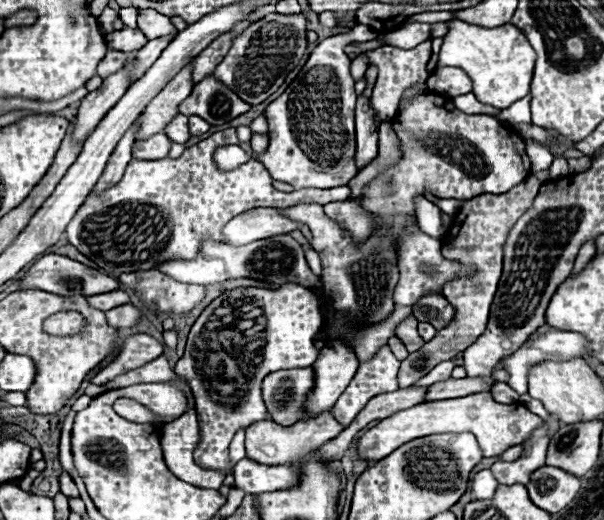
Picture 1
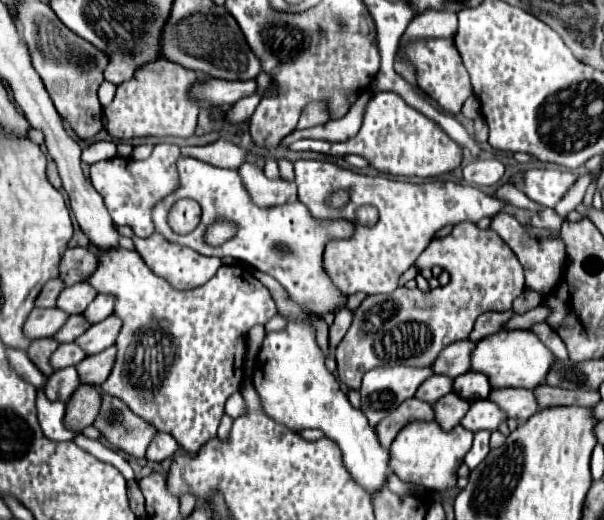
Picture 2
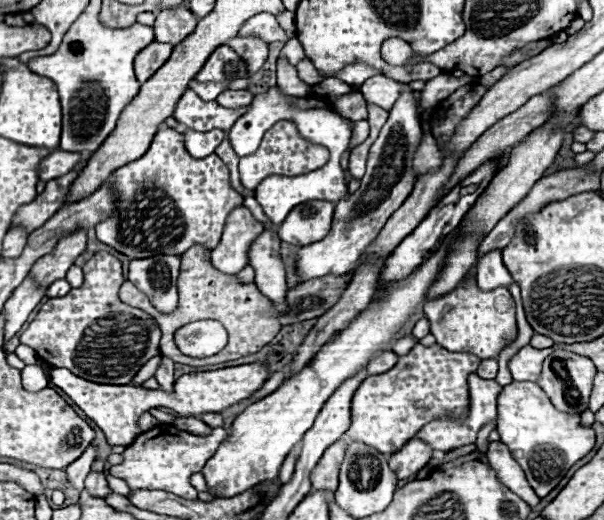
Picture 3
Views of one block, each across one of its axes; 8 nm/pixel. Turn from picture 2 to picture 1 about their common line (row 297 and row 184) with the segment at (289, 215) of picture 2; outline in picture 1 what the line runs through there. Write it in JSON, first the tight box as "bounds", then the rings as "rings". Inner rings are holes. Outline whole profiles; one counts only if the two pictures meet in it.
{"bounds":[214,24,378,190],"rings":[[[356,24],[346,34],[338,34],[338,36],[322,40],[310,54],[310,58],[304,64],[304,68],[300,70],[298,78],[286,88],[286,92],[280,98],[276,98],[274,102],[268,104],[264,116],[268,118],[268,126],[270,126],[270,146],[266,148],[266,152],[258,155],[255,152],[248,154],[239,145],[222,146],[217,148],[214,153],[214,161],[218,168],[223,171],[232,170],[253,158],[266,166],[266,170],[270,172],[270,176],[274,180],[292,184],[296,190],[300,190],[300,188],[336,188],[336,186],[348,184],[358,174],[358,168],[354,162],[354,154],[356,154],[356,136],[354,136],[356,92],[354,92],[354,84],[356,82],[350,74],[350,58],[344,54],[344,48],[352,42],[372,40],[376,36],[378,34],[372,32],[368,26]]]}

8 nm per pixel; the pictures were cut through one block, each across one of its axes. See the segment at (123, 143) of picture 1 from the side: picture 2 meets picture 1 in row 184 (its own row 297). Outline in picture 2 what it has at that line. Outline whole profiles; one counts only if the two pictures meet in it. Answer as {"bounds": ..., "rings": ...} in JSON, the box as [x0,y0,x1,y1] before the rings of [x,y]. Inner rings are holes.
{"bounds":[84,294,114,324],"rings":[[[98,294],[94,298],[94,302],[90,302],[90,306],[84,310],[84,318],[90,322],[90,324],[96,324],[96,322],[102,322],[104,318],[108,318],[114,310],[114,298],[112,296],[106,296],[106,294]]]}

